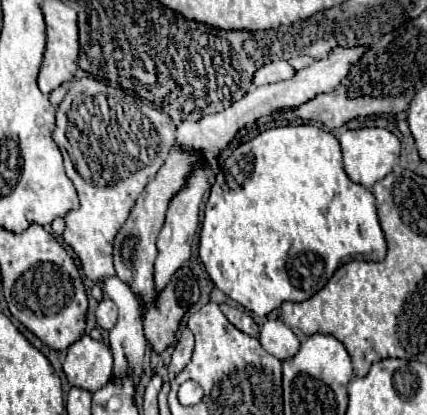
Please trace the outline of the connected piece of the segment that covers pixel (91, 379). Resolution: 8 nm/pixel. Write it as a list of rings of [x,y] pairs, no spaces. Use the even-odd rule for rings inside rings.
[[[82,335],[68,347],[62,367],[70,385],[94,393],[112,379],[112,353],[106,343]]]

